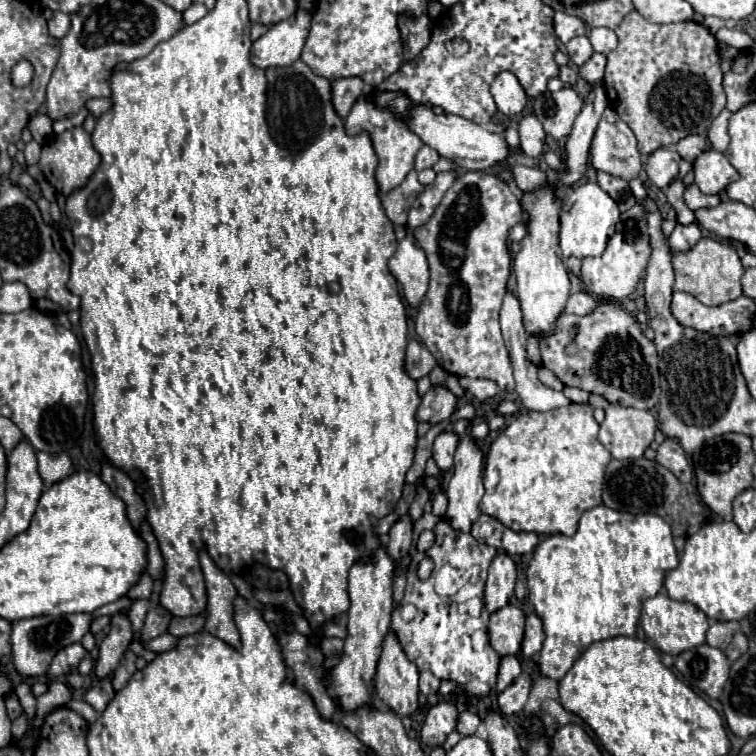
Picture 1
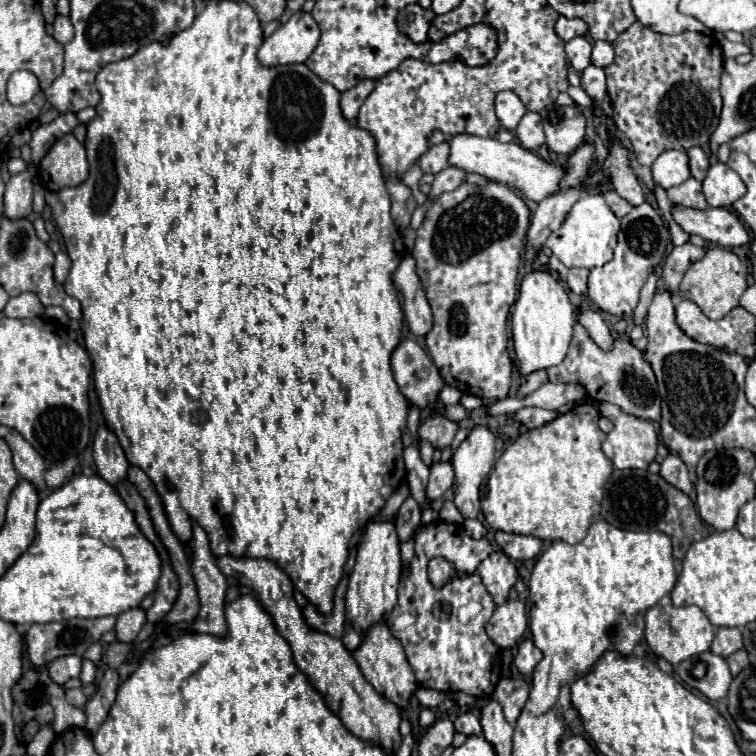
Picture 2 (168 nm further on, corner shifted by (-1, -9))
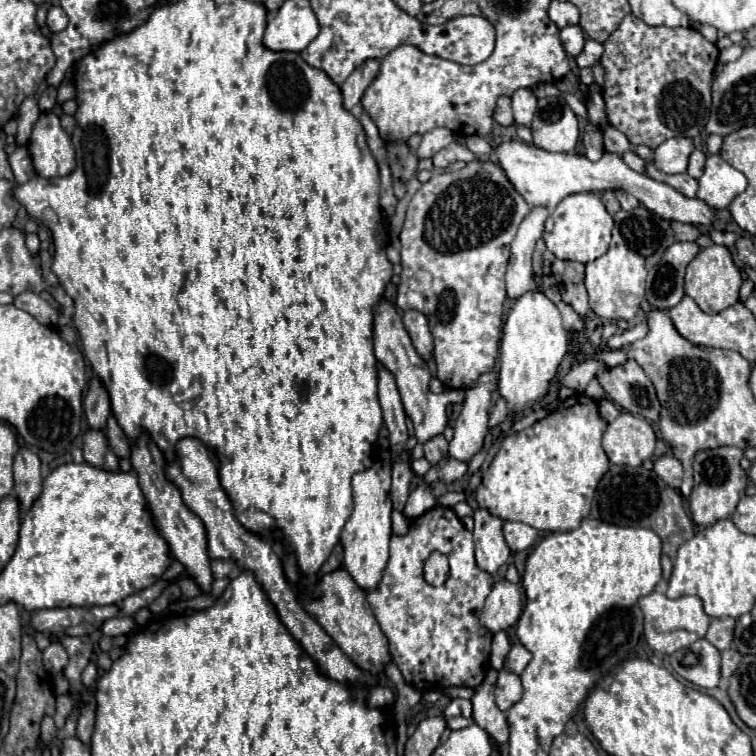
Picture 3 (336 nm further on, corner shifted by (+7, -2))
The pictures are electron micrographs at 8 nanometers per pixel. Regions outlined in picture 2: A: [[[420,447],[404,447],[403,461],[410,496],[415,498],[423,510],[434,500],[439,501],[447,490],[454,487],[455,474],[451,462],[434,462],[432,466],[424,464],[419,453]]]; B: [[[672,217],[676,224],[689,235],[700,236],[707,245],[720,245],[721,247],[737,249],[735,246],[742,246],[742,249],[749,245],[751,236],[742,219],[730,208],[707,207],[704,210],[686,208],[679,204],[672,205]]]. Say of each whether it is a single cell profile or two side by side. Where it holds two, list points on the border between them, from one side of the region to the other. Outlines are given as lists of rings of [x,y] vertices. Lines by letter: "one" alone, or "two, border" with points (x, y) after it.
A: two, border (430, 466), (425, 488), (425, 501), (428, 504)
B: one

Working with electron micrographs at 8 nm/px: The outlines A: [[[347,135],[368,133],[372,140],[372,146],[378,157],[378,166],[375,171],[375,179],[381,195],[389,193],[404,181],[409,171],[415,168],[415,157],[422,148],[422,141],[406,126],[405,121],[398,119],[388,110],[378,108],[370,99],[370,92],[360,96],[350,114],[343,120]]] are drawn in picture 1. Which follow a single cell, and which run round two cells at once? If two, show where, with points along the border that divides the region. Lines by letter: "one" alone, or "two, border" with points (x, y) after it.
A: one

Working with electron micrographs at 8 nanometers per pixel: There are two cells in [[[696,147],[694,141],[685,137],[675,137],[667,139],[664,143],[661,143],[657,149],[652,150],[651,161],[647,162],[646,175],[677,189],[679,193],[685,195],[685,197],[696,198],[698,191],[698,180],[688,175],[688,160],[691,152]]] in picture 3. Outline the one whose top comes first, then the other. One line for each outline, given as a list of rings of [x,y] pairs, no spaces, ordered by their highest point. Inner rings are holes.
[[[685,137],[667,139],[657,149],[652,150],[651,162],[659,172],[686,173],[689,156],[695,147],[694,141]]]
[[[647,162],[646,175],[655,179],[655,181],[660,181],[677,189],[679,193],[685,195],[685,197],[696,198],[698,191],[698,180],[688,175],[688,173],[679,173],[679,174],[668,174],[659,172],[653,165],[653,162]]]

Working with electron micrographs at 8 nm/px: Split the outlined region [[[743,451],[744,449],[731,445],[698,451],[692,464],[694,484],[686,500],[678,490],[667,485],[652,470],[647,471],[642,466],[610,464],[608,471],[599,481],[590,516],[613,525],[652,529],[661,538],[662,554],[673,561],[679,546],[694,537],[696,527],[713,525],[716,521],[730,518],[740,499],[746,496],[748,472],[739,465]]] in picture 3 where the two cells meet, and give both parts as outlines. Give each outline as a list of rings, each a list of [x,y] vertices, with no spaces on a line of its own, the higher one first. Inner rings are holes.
[[[724,445],[715,449],[700,450],[695,454],[692,464],[694,484],[690,496],[686,499],[687,510],[695,527],[713,525],[716,521],[730,518],[736,505],[745,497],[749,484],[748,472],[739,465],[744,449]]]
[[[610,464],[608,471],[599,481],[595,492],[591,518],[613,525],[632,525],[652,529],[662,541],[662,554],[675,559],[679,546],[696,534],[696,527],[687,510],[686,500],[680,492],[667,485],[657,473],[642,466]]]

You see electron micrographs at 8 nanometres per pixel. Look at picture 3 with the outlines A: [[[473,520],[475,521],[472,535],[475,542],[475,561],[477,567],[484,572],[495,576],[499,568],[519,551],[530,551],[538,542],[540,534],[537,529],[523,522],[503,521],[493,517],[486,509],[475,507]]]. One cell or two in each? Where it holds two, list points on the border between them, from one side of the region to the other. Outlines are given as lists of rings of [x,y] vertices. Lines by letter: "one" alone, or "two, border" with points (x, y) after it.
A: two, border (504, 521), (501, 525), (501, 531), (504, 541), (512, 554)

